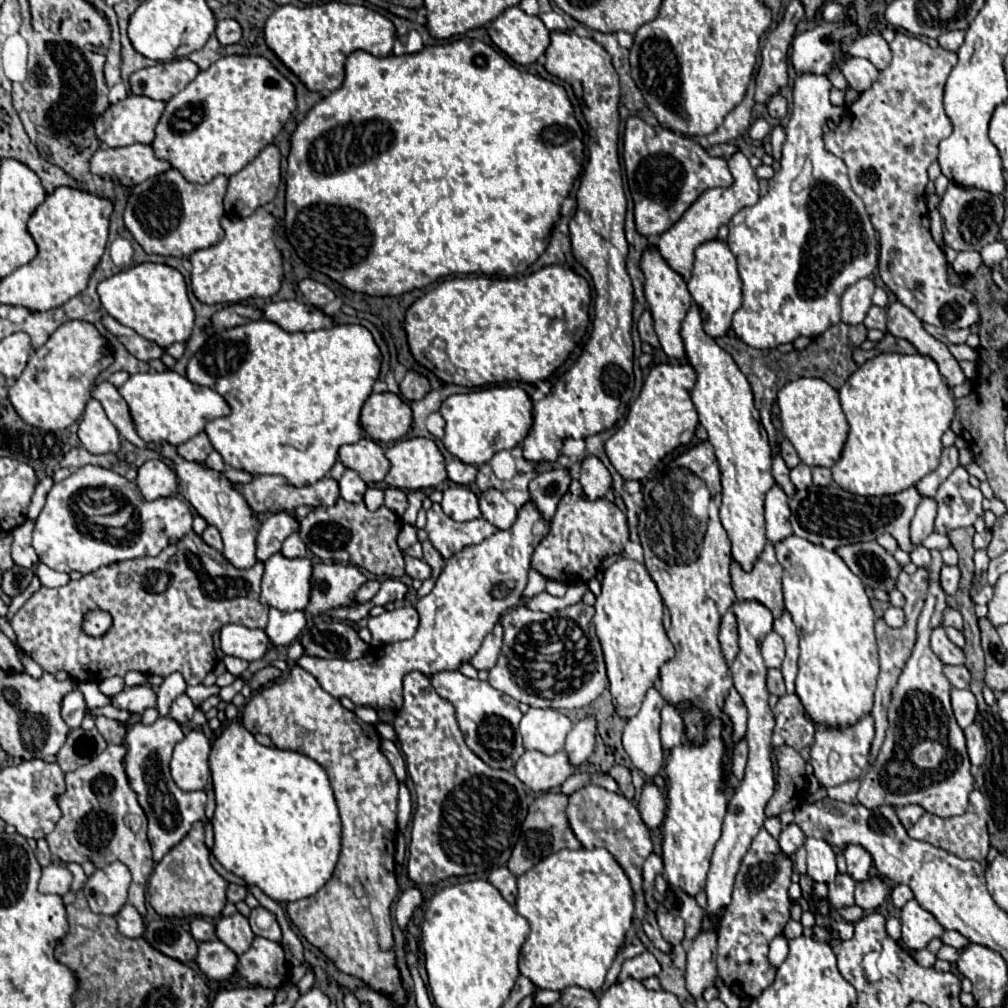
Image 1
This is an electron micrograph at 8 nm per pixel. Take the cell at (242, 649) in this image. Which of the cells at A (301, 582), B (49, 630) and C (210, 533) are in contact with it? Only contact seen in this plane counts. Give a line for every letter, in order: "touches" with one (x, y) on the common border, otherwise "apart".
A: apart
B: touches (241, 624)
C: apart

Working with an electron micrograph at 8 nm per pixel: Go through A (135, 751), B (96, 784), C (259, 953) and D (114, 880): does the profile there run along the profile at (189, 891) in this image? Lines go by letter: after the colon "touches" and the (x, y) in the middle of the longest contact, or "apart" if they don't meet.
A: touches (178, 841)
B: touches (147, 882)
C: apart
D: apart

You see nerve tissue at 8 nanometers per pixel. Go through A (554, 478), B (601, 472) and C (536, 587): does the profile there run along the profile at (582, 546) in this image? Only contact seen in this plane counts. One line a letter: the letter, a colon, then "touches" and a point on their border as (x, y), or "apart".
A: touches (560, 499)
B: touches (586, 495)
C: touches (540, 573)

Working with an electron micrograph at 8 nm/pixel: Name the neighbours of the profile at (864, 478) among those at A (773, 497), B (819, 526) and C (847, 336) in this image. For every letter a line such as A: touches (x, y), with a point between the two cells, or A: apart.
A: apart
B: touches (870, 495)
C: touches (848, 377)

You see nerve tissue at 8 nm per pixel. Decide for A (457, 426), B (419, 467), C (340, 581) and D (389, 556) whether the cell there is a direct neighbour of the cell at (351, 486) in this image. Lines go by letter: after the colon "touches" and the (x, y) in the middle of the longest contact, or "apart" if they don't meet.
A: apart
B: apart
C: apart
D: touches (350, 501)

